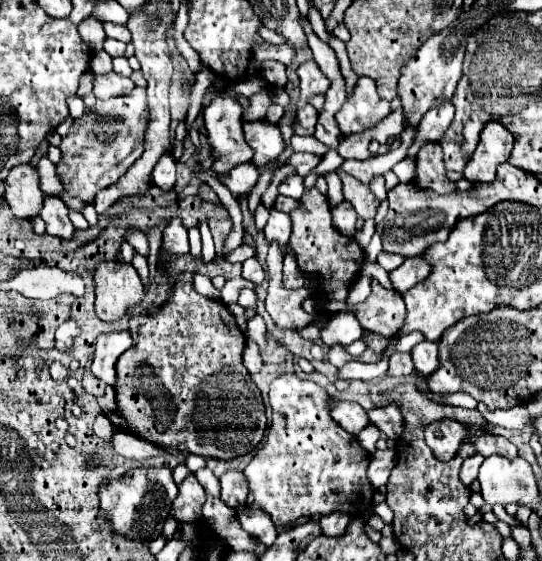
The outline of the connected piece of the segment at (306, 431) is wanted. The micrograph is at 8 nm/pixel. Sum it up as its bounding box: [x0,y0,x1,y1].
[245,375,373,527]

